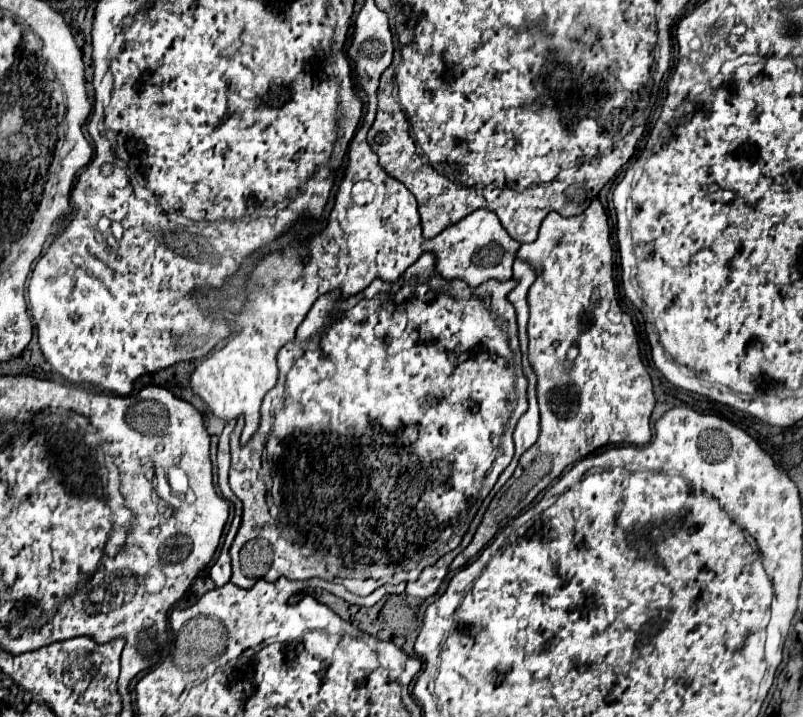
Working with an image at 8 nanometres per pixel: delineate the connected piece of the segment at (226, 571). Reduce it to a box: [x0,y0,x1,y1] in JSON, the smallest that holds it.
[210,537,232,587]

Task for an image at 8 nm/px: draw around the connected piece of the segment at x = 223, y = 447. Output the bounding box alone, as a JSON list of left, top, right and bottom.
[216,435,236,497]

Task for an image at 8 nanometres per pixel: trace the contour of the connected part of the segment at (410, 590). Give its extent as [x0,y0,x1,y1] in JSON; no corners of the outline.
[406,549,458,599]

